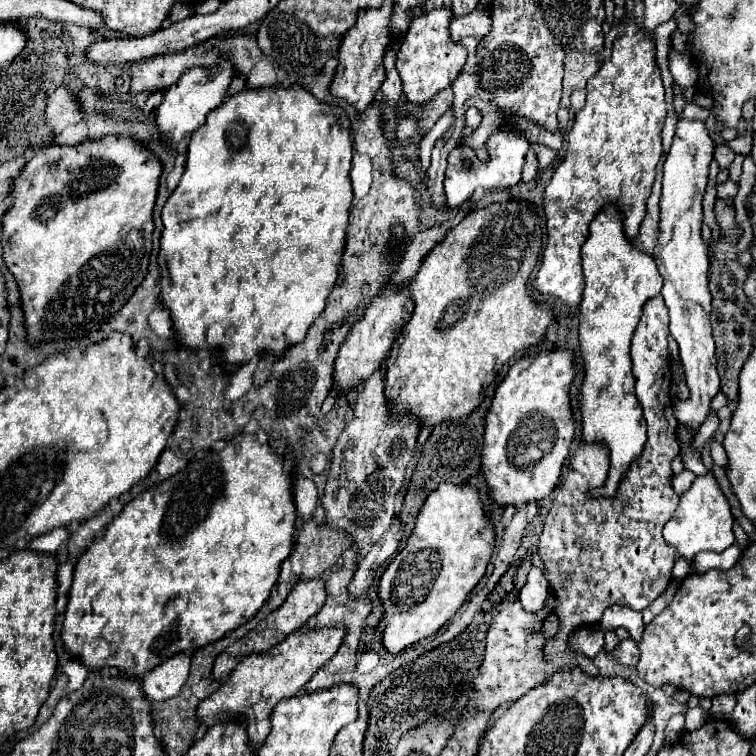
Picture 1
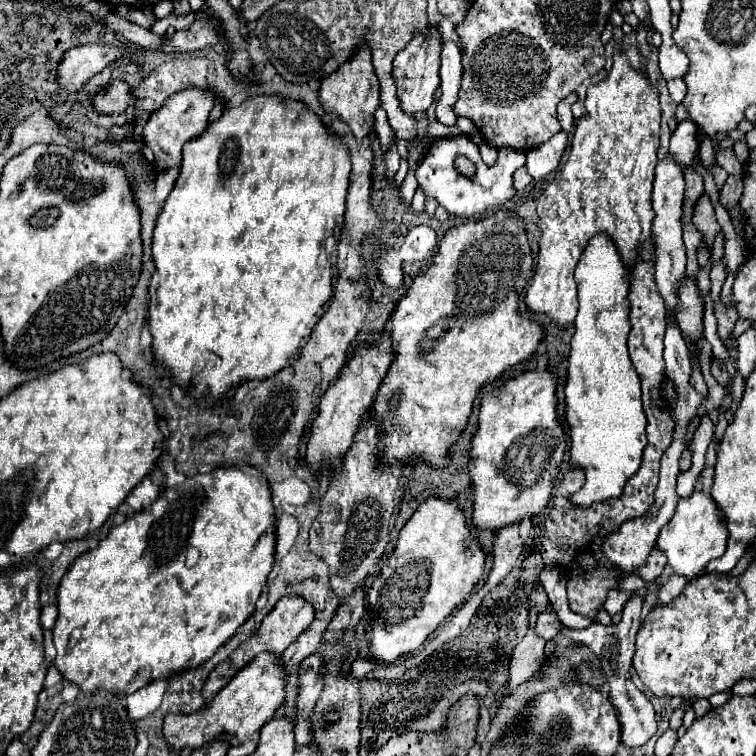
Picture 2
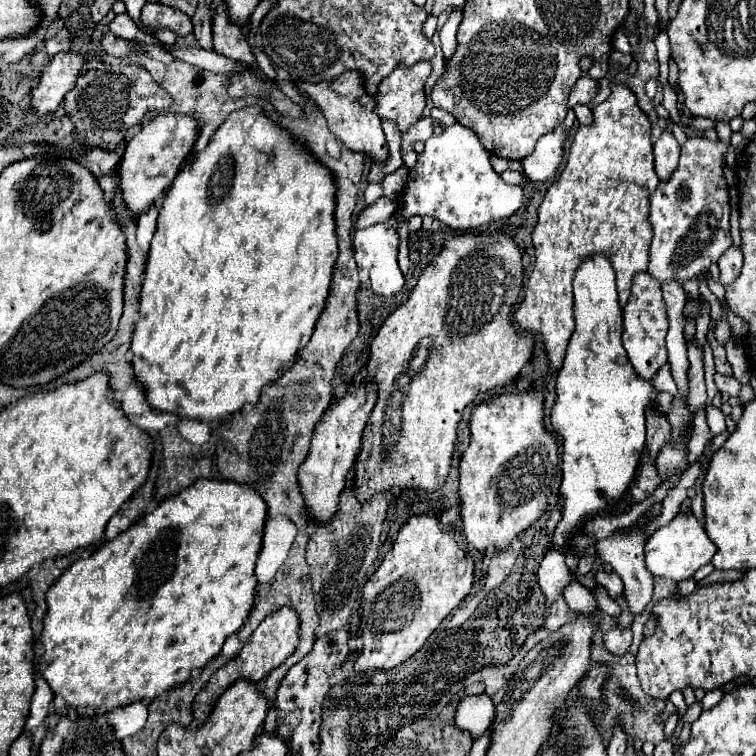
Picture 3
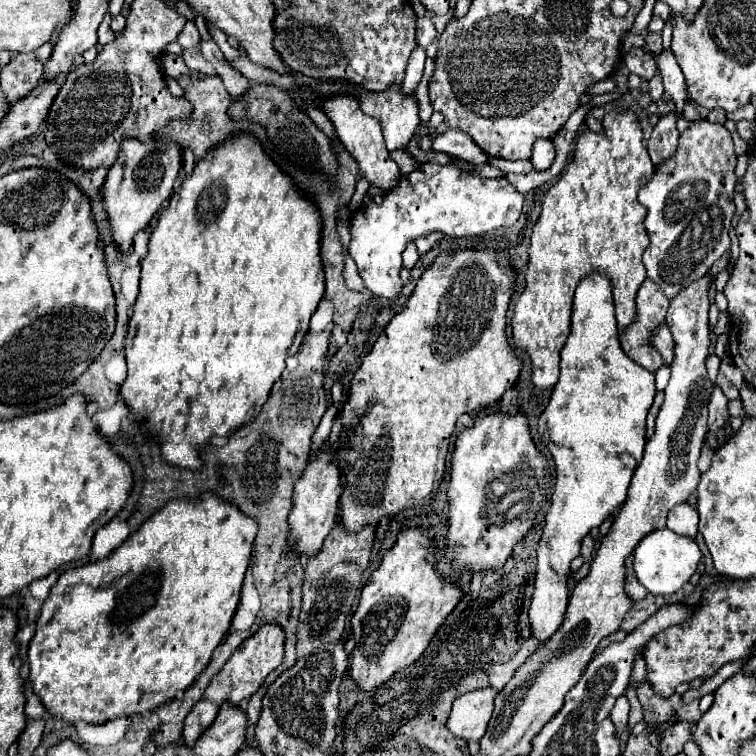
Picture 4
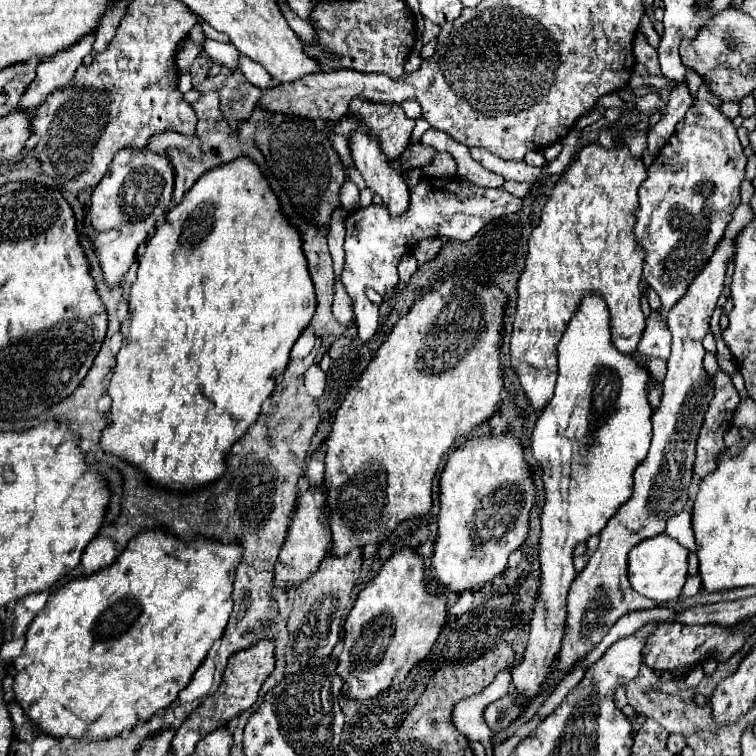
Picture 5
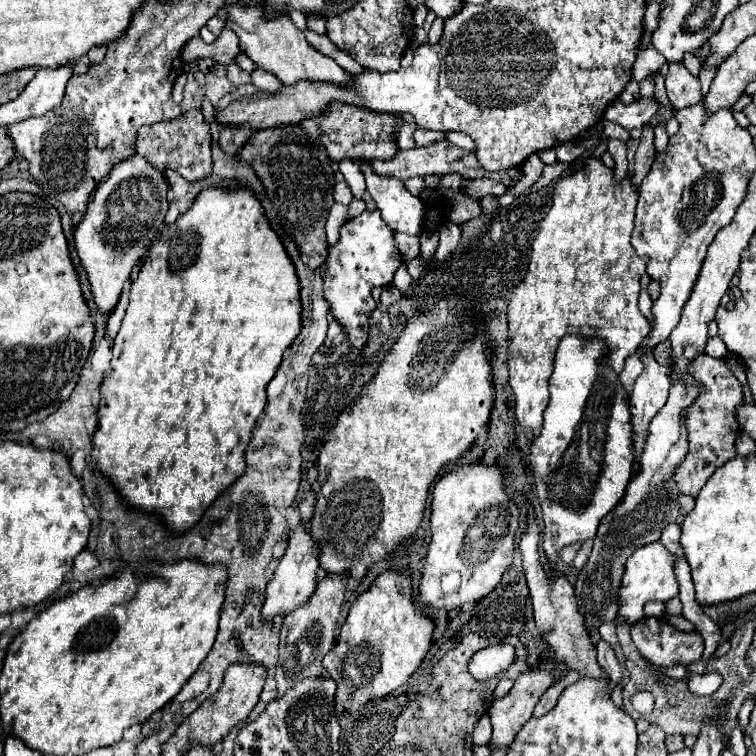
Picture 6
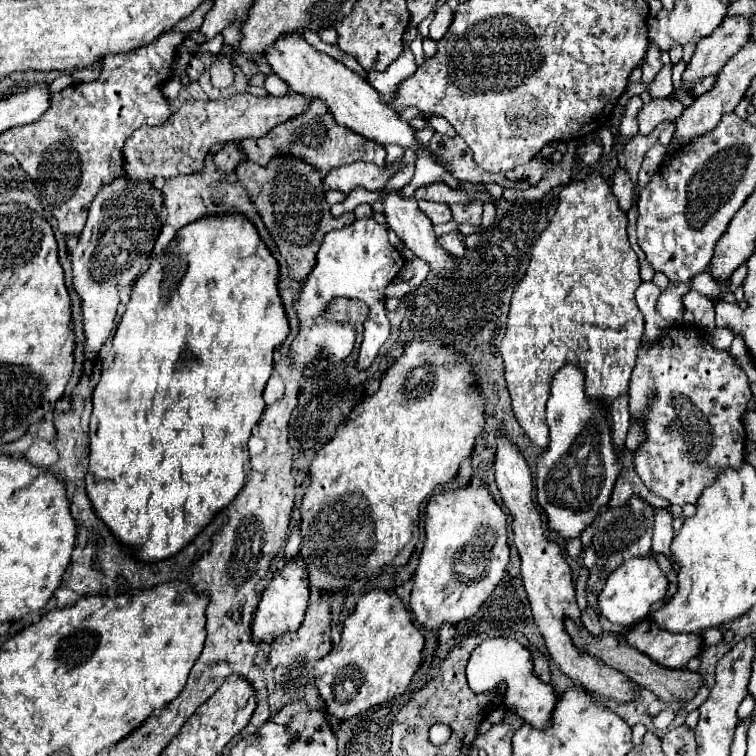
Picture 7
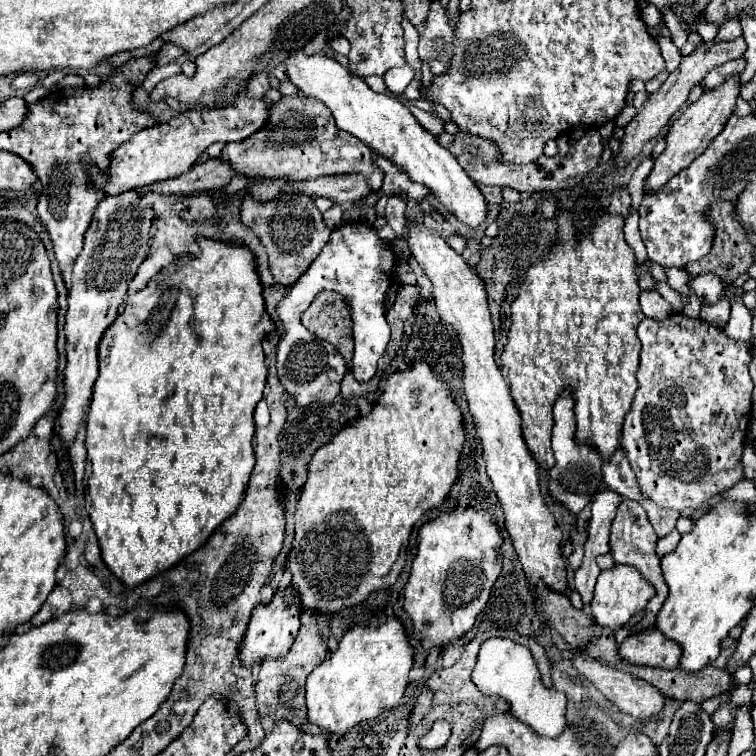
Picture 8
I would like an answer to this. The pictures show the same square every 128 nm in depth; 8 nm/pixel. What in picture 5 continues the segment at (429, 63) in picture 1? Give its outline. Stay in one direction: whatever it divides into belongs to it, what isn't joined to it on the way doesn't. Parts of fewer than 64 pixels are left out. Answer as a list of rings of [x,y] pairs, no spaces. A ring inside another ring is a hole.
[[[354,98],[350,102],[350,110],[348,114],[342,118],[340,124],[334,126],[334,132],[336,134],[342,134],[342,136],[350,136],[350,132],[354,132],[358,126],[366,126],[370,134],[378,136],[380,142],[382,142],[382,152],[390,158],[390,160],[396,160],[400,158],[400,154],[408,148],[410,144],[410,134],[412,134],[412,128],[414,128],[414,118],[408,118],[402,110],[400,104],[374,104],[370,100],[364,100],[364,98]]]

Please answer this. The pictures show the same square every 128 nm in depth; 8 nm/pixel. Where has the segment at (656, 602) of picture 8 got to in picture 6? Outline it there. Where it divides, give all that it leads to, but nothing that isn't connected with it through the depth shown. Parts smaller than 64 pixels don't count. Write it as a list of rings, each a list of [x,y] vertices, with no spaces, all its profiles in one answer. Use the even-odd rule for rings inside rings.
[[[690,376],[686,378],[670,378],[670,396],[664,408],[652,418],[648,428],[648,438],[644,442],[644,452],[640,456],[640,472],[630,480],[622,502],[600,522],[598,534],[594,538],[592,554],[586,566],[580,570],[578,580],[574,584],[578,610],[584,616],[586,630],[592,632],[600,624],[618,618],[618,588],[622,584],[624,564],[632,556],[634,550],[646,546],[650,542],[660,540],[660,534],[666,526],[676,522],[680,514],[680,490],[672,480],[672,474],[688,454],[688,432],[684,424],[684,410],[690,408],[696,398],[704,392],[704,386]]]

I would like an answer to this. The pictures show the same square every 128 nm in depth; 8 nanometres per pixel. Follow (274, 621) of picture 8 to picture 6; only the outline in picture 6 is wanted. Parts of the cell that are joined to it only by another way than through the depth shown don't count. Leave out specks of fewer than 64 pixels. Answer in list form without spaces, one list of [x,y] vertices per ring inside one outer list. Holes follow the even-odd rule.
[[[300,524],[294,532],[290,532],[288,548],[286,548],[284,556],[280,558],[280,562],[274,570],[274,578],[266,586],[266,600],[264,600],[264,606],[262,606],[262,616],[266,620],[274,618],[276,614],[288,614],[288,612],[292,612],[292,608],[296,604],[304,604],[304,600],[308,600],[308,596],[316,588],[318,566],[320,566],[318,558],[320,558],[318,542],[312,538],[308,528],[304,524]]]

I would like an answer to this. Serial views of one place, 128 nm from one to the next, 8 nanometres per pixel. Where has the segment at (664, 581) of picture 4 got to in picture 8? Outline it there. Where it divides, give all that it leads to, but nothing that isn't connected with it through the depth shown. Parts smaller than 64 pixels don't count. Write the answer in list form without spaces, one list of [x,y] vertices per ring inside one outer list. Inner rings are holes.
[[[614,566],[608,570],[602,570],[596,582],[596,590],[594,590],[594,600],[592,600],[592,612],[594,612],[594,620],[598,626],[604,628],[622,628],[626,626],[638,612],[642,612],[646,608],[646,604],[650,602],[650,598],[656,594],[656,590],[652,588],[652,584],[634,568],[634,566]]]

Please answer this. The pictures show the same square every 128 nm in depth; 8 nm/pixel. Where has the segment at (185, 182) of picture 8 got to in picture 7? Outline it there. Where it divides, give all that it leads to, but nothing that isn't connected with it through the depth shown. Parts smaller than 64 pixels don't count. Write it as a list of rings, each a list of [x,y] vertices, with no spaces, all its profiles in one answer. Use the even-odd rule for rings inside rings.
[[[228,142],[222,146],[222,150],[214,156],[214,162],[222,172],[232,172],[236,164],[244,158],[244,152],[240,148],[240,142]]]

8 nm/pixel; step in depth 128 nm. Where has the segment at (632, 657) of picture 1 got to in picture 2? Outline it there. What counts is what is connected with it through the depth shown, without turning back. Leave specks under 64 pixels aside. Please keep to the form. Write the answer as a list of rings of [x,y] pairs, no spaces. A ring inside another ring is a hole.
[[[632,596],[630,602],[624,606],[622,612],[622,622],[620,624],[610,624],[610,626],[602,626],[600,622],[592,622],[588,628],[584,630],[568,630],[570,640],[582,642],[586,644],[598,658],[602,664],[602,670],[608,674],[608,686],[610,686],[610,700],[614,702],[614,706],[620,710],[620,724],[622,724],[622,744],[628,748],[638,748],[644,746],[656,732],[656,712],[654,706],[650,702],[650,698],[632,684],[630,680],[630,668],[632,668],[632,656],[634,656],[634,640],[636,640],[636,632],[640,628],[640,612],[642,612],[642,598],[640,596]]]

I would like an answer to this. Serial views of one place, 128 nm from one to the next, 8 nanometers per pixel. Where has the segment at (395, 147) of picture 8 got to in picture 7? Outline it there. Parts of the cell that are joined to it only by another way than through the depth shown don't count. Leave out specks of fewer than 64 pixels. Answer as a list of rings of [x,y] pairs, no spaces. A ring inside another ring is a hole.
[[[292,32],[286,36],[280,36],[276,44],[268,46],[264,50],[264,58],[270,64],[272,72],[280,76],[292,92],[300,92],[308,98],[320,98],[328,104],[338,124],[362,134],[368,140],[376,140],[380,144],[400,144],[404,148],[414,148],[418,152],[418,142],[414,138],[412,126],[398,118],[396,112],[388,108],[388,104],[382,102],[380,94],[356,72],[348,70],[342,62],[334,60],[332,56],[318,52],[312,48],[302,34]]]

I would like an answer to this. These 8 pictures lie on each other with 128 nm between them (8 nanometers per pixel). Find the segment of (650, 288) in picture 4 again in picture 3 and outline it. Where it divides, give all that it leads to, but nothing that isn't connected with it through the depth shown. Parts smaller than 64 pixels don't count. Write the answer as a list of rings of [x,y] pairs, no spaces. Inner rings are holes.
[[[640,272],[632,278],[632,294],[628,304],[624,306],[624,348],[628,352],[630,364],[644,380],[652,380],[652,376],[666,364],[664,352],[664,336],[668,332],[668,316],[664,312],[664,300],[660,292],[660,282],[648,272]]]

